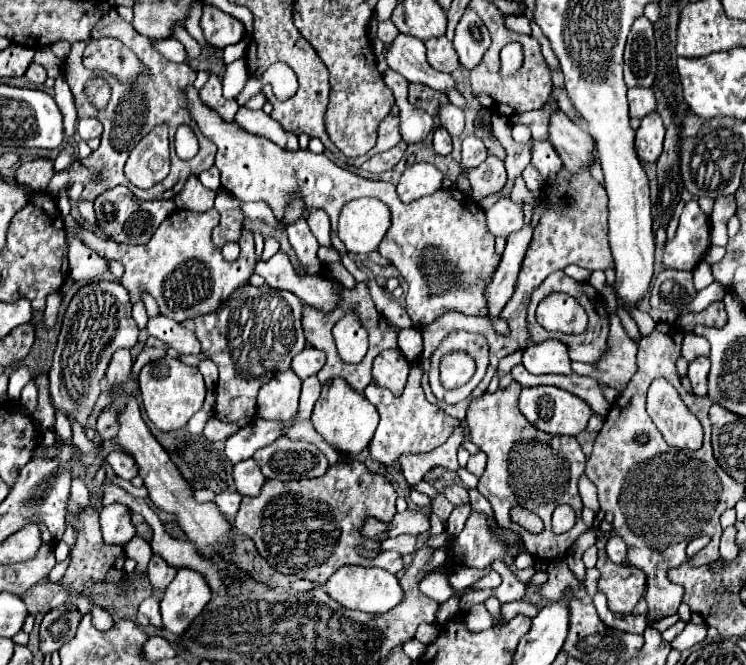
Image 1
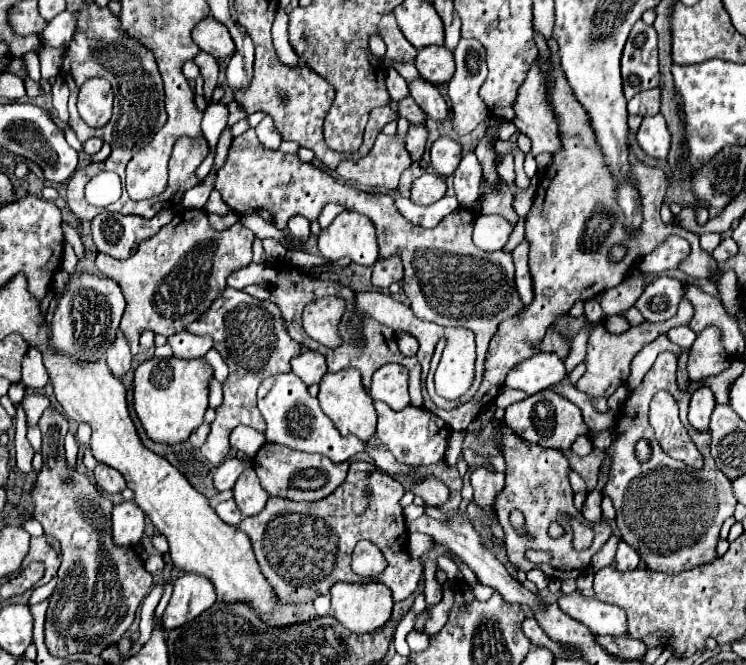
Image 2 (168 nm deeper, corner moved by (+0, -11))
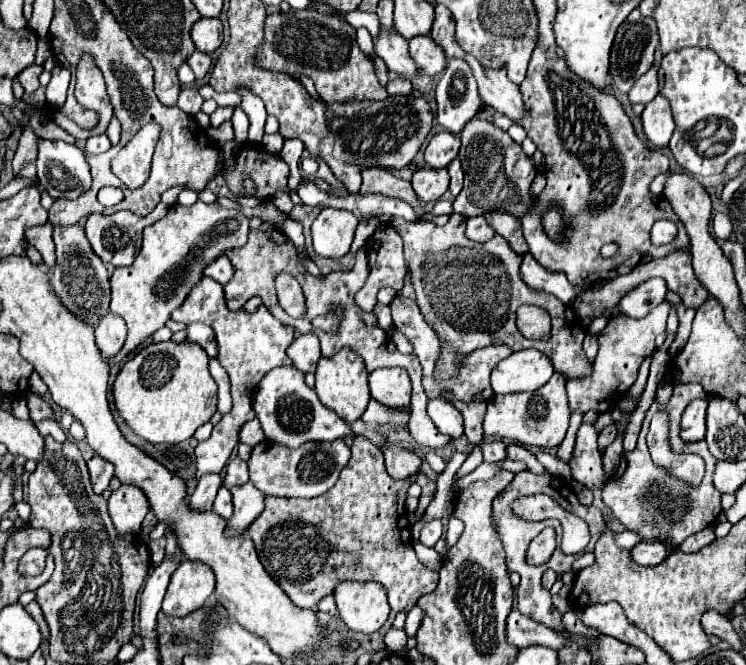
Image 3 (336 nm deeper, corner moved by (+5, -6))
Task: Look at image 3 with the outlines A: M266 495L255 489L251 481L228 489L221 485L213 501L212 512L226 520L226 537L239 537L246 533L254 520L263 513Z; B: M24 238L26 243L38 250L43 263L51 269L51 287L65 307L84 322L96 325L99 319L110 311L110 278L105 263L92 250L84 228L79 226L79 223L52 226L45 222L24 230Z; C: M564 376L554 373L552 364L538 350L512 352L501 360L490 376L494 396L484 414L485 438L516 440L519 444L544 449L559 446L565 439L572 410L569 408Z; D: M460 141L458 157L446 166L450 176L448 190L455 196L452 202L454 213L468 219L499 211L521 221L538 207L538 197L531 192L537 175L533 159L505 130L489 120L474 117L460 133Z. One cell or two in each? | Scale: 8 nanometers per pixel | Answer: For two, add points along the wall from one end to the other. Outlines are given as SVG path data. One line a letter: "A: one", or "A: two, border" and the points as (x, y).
A: two, border (230, 489), (233, 511), (226, 521)
B: two, border (52, 226), (51, 236), (55, 252), (55, 263), (51, 270)
C: two, border (554, 373), (545, 383), (532, 391), (494, 395)
D: two, border (458, 157), (463, 171), (463, 185), (456, 197)

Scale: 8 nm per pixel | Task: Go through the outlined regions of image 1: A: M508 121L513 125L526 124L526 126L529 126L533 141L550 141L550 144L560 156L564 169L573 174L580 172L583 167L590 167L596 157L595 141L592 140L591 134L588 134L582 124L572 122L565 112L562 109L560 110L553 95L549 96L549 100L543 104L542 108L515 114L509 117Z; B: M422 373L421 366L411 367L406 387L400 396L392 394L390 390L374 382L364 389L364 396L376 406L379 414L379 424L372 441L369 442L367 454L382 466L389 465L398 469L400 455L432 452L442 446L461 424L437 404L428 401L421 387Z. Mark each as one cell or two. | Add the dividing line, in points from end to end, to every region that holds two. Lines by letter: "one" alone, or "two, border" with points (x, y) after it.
A: two, border (558, 108), (547, 120), (547, 140)
B: one

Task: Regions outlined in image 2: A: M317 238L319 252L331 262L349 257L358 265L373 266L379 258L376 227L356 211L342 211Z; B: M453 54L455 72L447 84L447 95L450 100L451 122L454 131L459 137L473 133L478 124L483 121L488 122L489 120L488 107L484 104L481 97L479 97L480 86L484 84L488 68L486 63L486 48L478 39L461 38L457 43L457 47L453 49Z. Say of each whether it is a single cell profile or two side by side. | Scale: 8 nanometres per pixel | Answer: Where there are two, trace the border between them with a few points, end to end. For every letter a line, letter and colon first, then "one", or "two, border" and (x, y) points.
A: one
B: one

